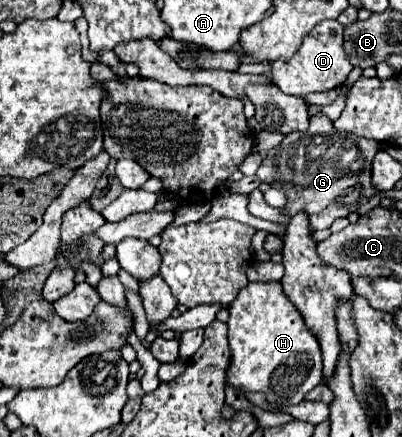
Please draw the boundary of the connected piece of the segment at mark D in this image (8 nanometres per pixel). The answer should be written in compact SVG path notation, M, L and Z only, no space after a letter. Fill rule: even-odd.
M324 20L322 24L318 24L318 28L314 28L306 36L300 50L288 62L276 60L272 64L272 82L284 94L292 94L292 96L326 92L326 90L340 86L352 70L352 64L350 64L350 60L342 48L342 36L344 36L342 30L344 30L344 26L338 20Z

